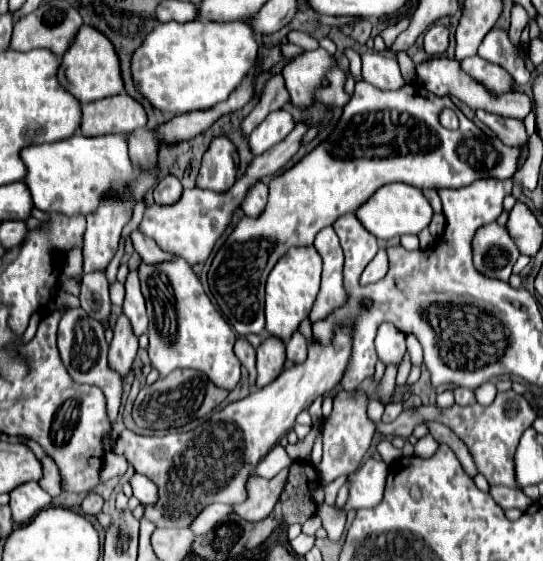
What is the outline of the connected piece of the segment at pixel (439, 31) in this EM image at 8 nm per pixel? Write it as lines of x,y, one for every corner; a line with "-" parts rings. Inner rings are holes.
434,24
430,26
426,32
424,32
424,50
430,54
430,56
438,56
438,54
444,54
448,50
448,28
446,26
440,26
440,24

